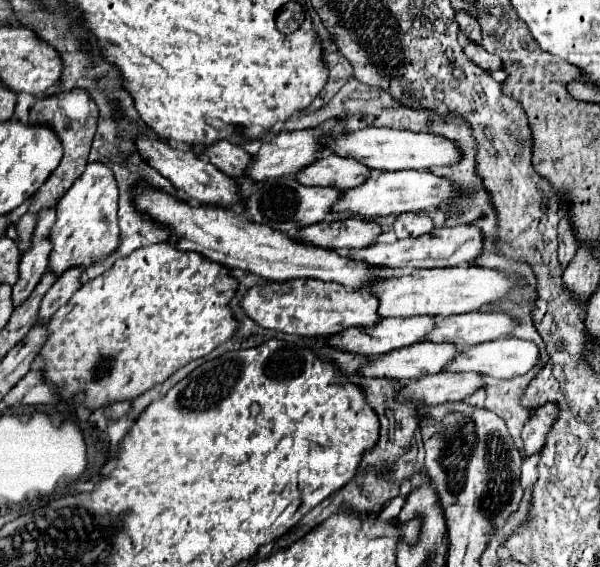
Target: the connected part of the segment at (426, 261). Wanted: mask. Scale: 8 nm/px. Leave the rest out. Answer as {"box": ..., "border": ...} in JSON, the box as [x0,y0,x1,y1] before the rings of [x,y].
{"box":[348,225,482,269],"border":[[[460,225],[460,227],[442,227],[434,229],[416,239],[398,239],[394,243],[374,243],[362,249],[352,249],[348,255],[354,261],[364,261],[368,267],[420,267],[420,269],[434,269],[434,267],[456,267],[472,263],[482,251],[482,233],[478,227]]]}

